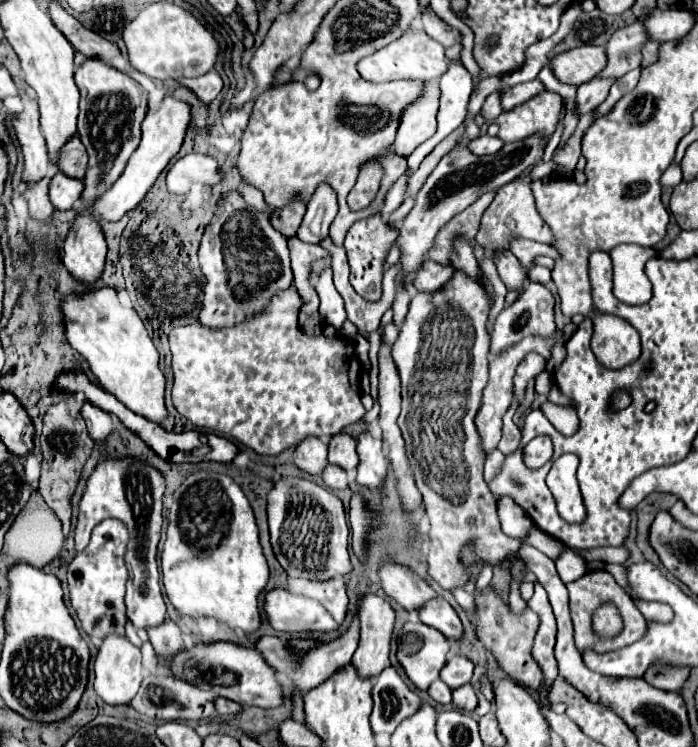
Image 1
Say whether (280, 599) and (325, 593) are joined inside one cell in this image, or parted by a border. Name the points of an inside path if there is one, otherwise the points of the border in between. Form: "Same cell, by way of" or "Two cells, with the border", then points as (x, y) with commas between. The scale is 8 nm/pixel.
Two cells, with the border (288, 590), (293, 594), (316, 600), (316, 603), (322, 604), (323, 608), (332, 616), (332, 619), (340, 625)

